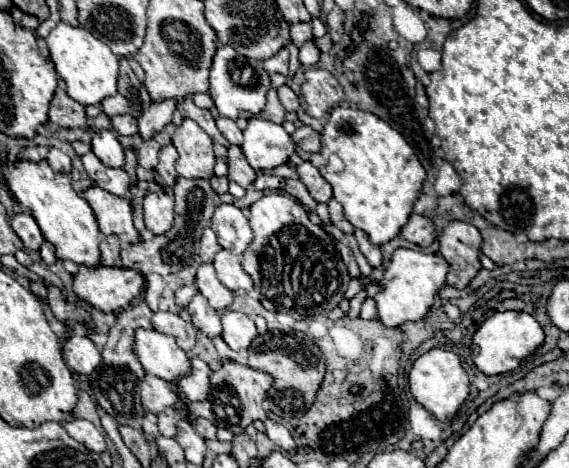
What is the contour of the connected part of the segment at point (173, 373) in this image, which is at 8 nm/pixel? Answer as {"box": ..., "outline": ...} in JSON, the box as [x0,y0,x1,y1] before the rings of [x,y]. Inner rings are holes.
{"box":[134,328,190,382],"outline":[[[140,328],[136,330],[134,348],[144,370],[152,376],[176,382],[180,376],[186,376],[190,372],[190,358],[172,336]]]}

